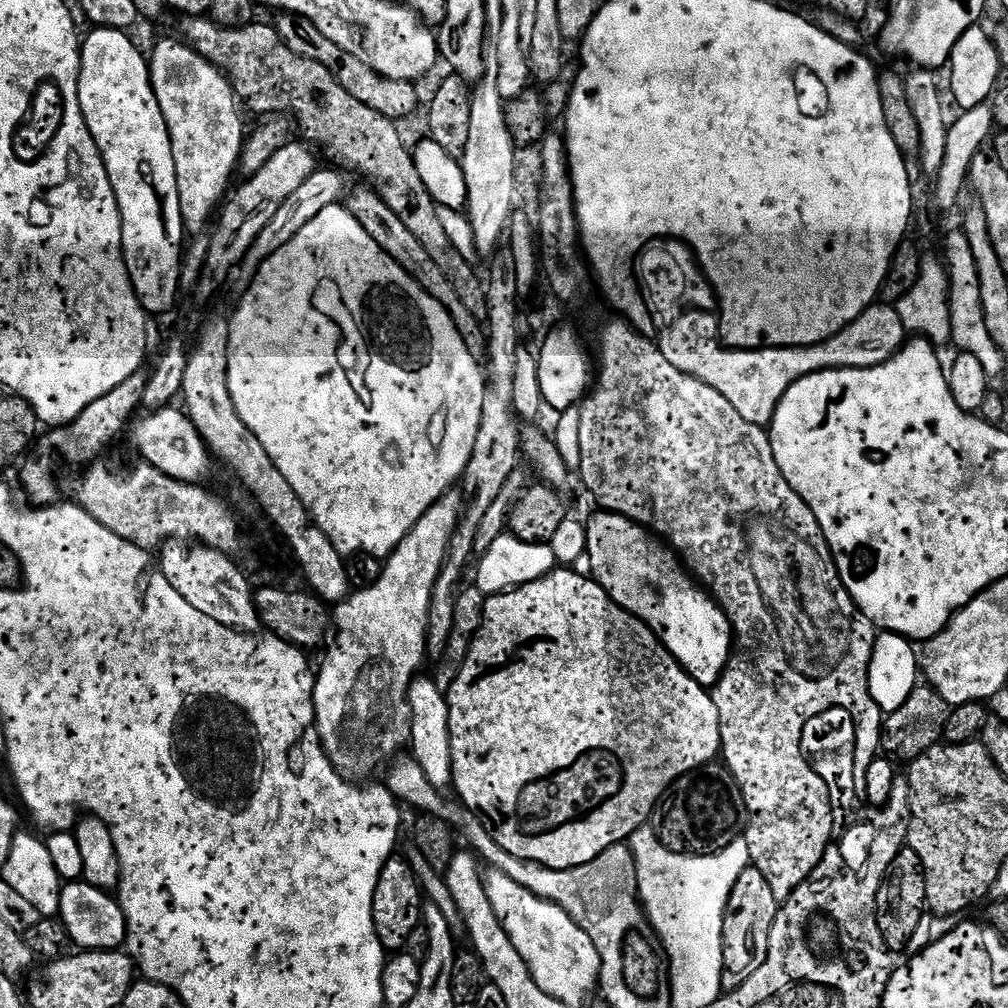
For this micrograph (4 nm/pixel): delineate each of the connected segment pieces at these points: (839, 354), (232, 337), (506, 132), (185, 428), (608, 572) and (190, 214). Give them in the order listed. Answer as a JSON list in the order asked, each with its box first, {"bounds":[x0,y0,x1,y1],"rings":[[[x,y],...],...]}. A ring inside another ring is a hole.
[{"bounds":[658,302,906,425],"rings":[[[877,302],[858,319],[850,322],[826,342],[801,348],[729,348],[716,337],[716,320],[708,312],[688,312],[668,329],[661,331],[658,343],[666,362],[678,366],[706,386],[714,386],[746,422],[771,425],[778,402],[802,378],[815,372],[838,368],[873,368],[896,355],[906,343],[906,329],[893,305]]]},{"bounds":[228,204,485,558],"rings":[[[331,204],[326,210],[322,210],[322,214],[318,214],[318,218],[306,222],[306,226],[302,226],[302,230],[298,230],[298,234],[289,244],[282,246],[280,250],[269,256],[255,269],[255,272],[256,277],[253,278],[248,293],[241,298],[240,305],[237,306],[236,313],[230,316],[228,325],[228,381],[230,382],[230,398],[234,400],[234,410],[238,410],[238,418],[242,418],[242,422],[246,422],[246,426],[250,426],[250,430],[254,430],[258,442],[262,442],[266,454],[270,454],[270,458],[274,461],[274,466],[278,466],[278,471],[286,477],[286,482],[290,482],[294,494],[298,494],[298,498],[302,498],[306,510],[312,516],[312,521],[316,523],[318,530],[322,530],[322,534],[326,534],[326,538],[330,538],[334,550],[338,550],[345,558],[352,556],[355,552],[365,552],[387,558],[402,542],[402,538],[406,538],[406,534],[418,522],[418,518],[422,518],[422,514],[426,514],[426,510],[430,510],[430,506],[434,502],[442,499],[444,493],[455,485],[452,484],[455,480],[457,483],[463,477],[468,465],[468,456],[474,446],[474,438],[478,438],[478,422],[482,422],[485,369],[478,357],[470,354],[466,342],[462,342],[462,334],[458,334],[448,311],[397,260],[386,255],[378,246],[378,242],[374,242],[374,238],[370,238],[370,234],[366,234],[366,230],[362,230],[362,226],[358,226],[358,218],[354,218],[354,214],[350,214],[347,207],[340,204]]]},{"bounds":[462,75,518,258],"rings":[[[485,75],[479,81],[472,98],[472,117],[470,118],[470,139],[466,142],[466,150],[462,157],[462,165],[468,187],[468,203],[466,215],[470,226],[474,230],[474,242],[478,246],[478,254],[481,258],[491,258],[496,255],[501,247],[500,239],[505,239],[506,229],[511,225],[513,214],[514,174],[518,161],[518,146],[510,138],[510,130],[504,117],[506,101],[500,96],[496,85],[495,75]]]},{"bounds":[135,406,214,484],"rings":[[[176,406],[157,408],[144,414],[148,416],[142,417],[140,421],[139,419],[135,421],[136,446],[140,450],[139,459],[162,470],[162,474],[170,478],[187,484],[198,484],[205,479],[203,476],[207,474],[208,467],[212,462],[214,463],[214,460],[207,444],[192,424],[192,419],[179,407],[177,408]]]},{"bounds":[586,510,734,688],"rings":[[[600,510],[597,513],[586,524],[586,560],[592,563],[590,572],[596,583],[604,587],[619,608],[638,617],[703,688],[715,688],[734,651],[728,615],[659,539],[653,538],[633,520],[617,516],[615,512]]]},{"bounds":[150,39,246,234],"rings":[[[183,39],[158,41],[156,49],[150,52],[150,71],[154,94],[158,98],[158,106],[162,106],[162,118],[166,118],[166,126],[174,150],[178,202],[182,210],[184,227],[189,233],[200,234],[203,233],[200,231],[204,227],[205,229],[209,227],[214,213],[229,195],[230,185],[233,183],[232,175],[235,177],[238,172],[240,151],[243,150],[246,139],[246,128],[244,132],[244,124],[240,121],[241,109],[238,107],[236,94],[232,90],[232,81],[219,68],[215,68],[207,58],[198,55],[195,48]]]}]

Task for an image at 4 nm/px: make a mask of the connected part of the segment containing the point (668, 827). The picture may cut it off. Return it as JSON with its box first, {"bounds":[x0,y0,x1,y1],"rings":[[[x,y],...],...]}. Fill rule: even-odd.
{"bounds":[654,762,745,856],"rings":[[[713,762],[686,773],[669,786],[656,805],[654,827],[660,843],[672,852],[682,852],[689,856],[710,856],[730,846],[730,842],[741,835],[745,816],[740,783],[723,763]]]}

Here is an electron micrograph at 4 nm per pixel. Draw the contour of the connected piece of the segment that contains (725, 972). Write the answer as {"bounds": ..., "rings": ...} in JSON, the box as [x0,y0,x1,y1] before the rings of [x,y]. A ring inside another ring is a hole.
{"bounds":[721,866,781,992],"rings":[[[749,866],[738,874],[738,882],[734,882],[734,890],[730,890],[728,905],[724,911],[724,949],[722,950],[721,989],[733,992],[766,962],[766,954],[770,946],[770,930],[774,926],[776,911],[780,909],[781,901],[774,898],[774,890],[770,890],[770,882],[758,869]]]}

